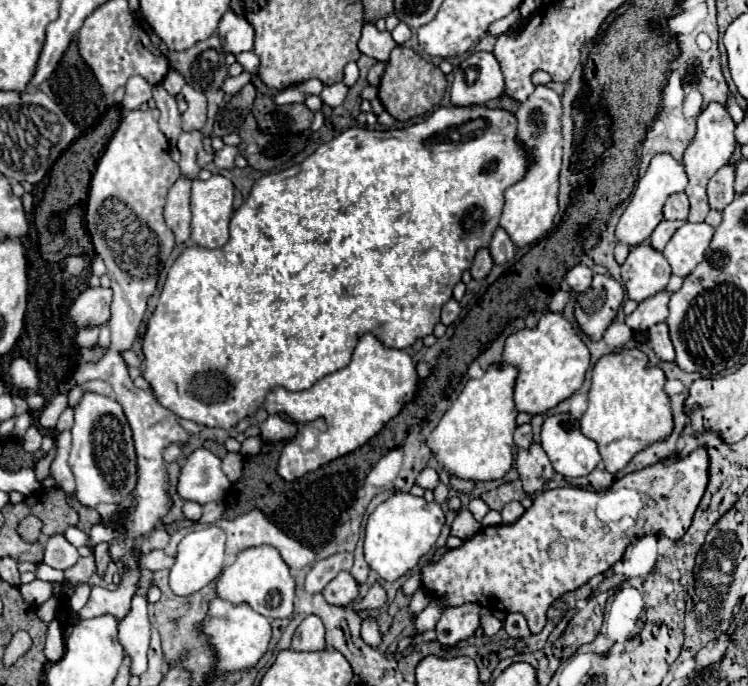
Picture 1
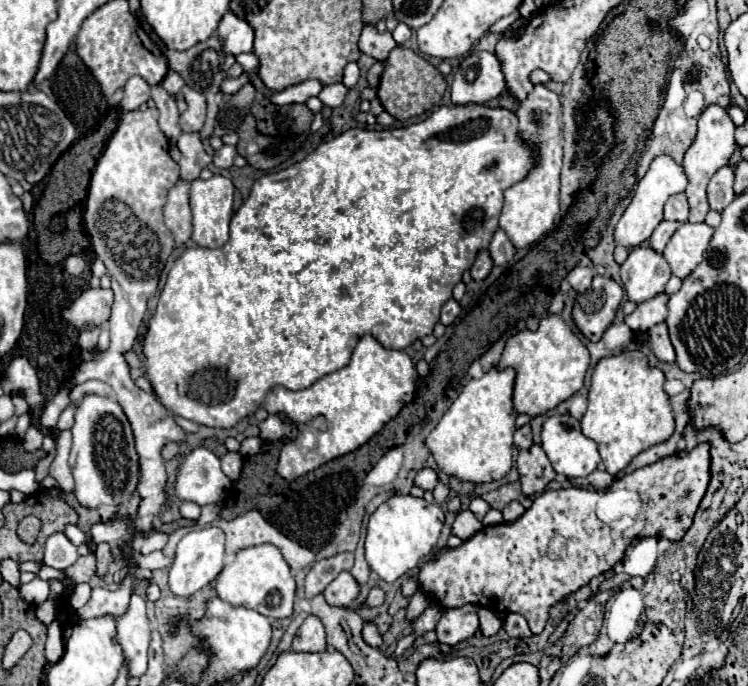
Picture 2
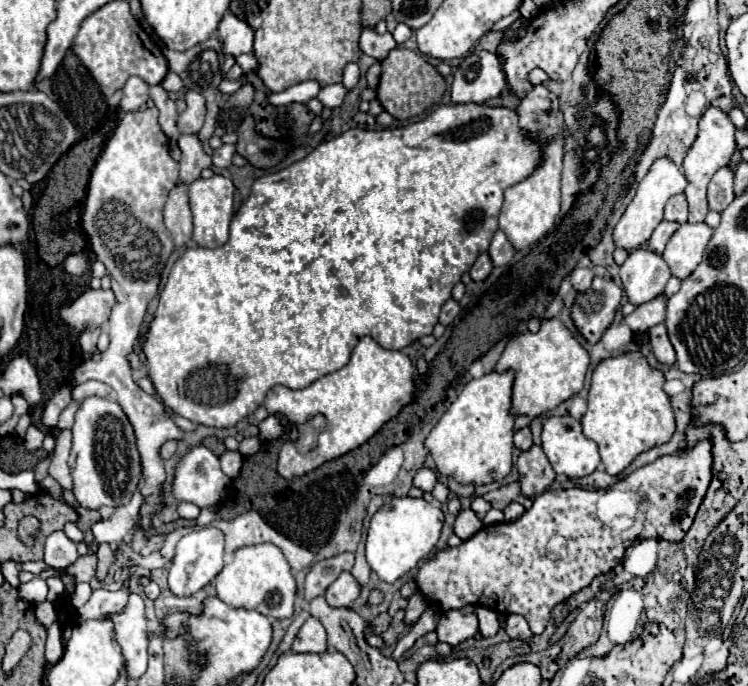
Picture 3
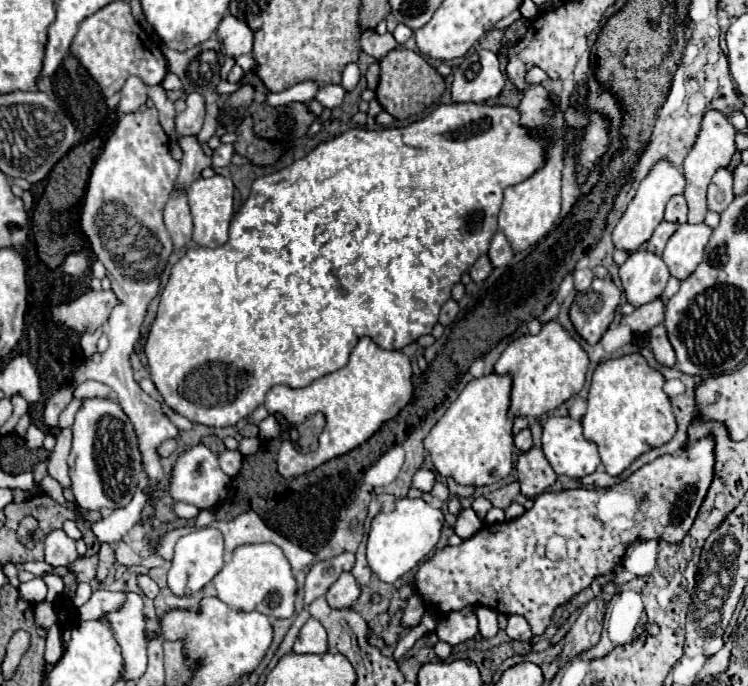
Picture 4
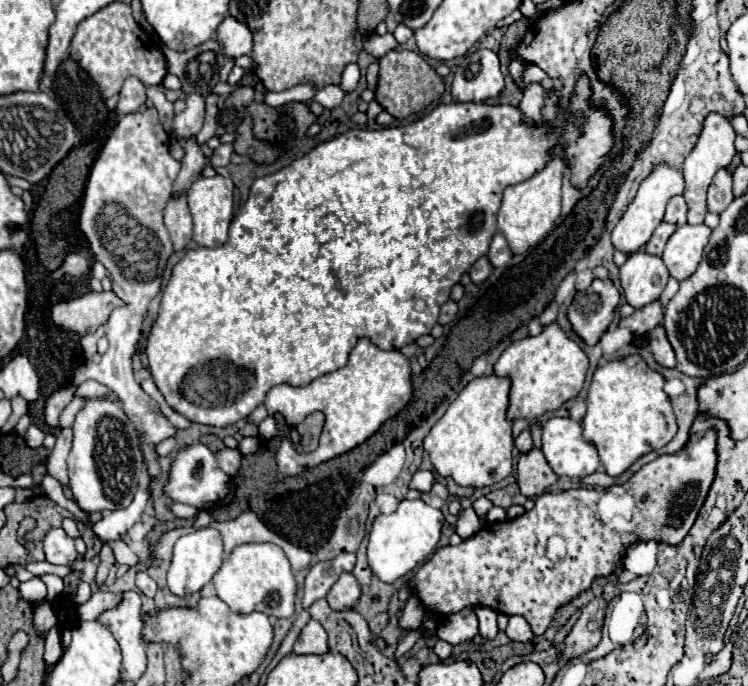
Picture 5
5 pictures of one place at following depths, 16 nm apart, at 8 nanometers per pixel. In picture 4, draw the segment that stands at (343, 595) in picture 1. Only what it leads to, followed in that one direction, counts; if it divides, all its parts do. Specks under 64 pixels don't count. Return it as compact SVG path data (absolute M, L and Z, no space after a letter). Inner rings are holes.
M344 572L344 576L340 576L328 590L326 600L332 608L344 610L344 608L352 608L352 604L358 600L358 596L360 596L360 584L356 582L356 578L350 572Z

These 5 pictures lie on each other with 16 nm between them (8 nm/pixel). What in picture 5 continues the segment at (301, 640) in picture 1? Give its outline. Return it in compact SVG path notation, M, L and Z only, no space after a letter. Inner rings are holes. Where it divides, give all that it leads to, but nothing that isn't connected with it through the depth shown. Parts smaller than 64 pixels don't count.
M310 620L294 644L294 654L326 654L326 652L328 652L326 630L322 628L320 622Z

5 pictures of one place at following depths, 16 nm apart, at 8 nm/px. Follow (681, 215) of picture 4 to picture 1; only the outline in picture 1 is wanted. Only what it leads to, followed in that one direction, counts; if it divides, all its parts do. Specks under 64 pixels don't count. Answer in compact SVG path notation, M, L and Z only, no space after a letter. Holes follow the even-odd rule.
M684 192L672 194L664 204L666 220L686 220L688 218L688 198Z

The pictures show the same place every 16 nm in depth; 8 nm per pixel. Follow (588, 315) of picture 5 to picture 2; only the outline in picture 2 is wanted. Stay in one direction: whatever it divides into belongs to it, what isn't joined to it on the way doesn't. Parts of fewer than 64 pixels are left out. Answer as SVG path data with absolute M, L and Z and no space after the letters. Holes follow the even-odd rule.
M594 276L592 286L576 296L572 318L578 330L590 342L598 342L604 330L612 324L622 296L624 290L612 278L606 276Z

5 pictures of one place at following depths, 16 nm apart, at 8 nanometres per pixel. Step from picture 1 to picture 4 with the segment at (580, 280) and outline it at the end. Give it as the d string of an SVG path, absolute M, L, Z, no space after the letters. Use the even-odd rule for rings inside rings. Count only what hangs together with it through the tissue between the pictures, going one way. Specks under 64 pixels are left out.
M576 270L574 272L574 286L580 292L586 290L586 288L590 288L592 280L594 280L594 272L592 270Z

